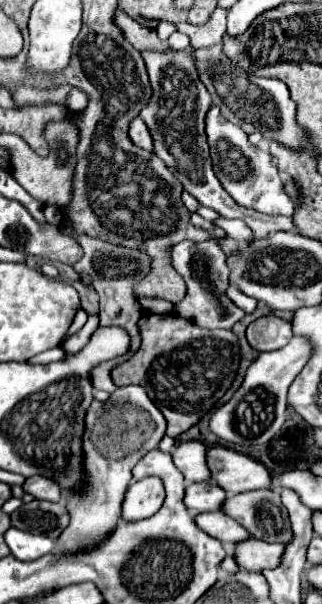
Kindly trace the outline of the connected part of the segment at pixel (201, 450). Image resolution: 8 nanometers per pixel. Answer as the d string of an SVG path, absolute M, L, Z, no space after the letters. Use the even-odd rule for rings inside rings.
M183 441L173 449L173 463L187 483L209 481L207 451L209 447L203 441Z

